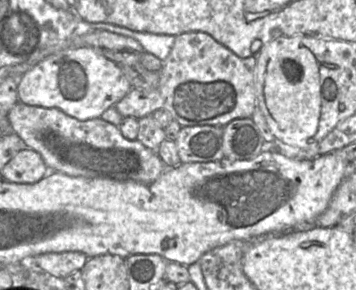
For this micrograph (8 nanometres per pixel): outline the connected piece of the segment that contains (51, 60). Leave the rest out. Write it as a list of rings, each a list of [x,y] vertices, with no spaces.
[[[72,46],[49,55],[21,75],[17,84],[18,101],[57,108],[80,121],[100,117],[131,89],[131,83],[118,64],[87,46]]]

